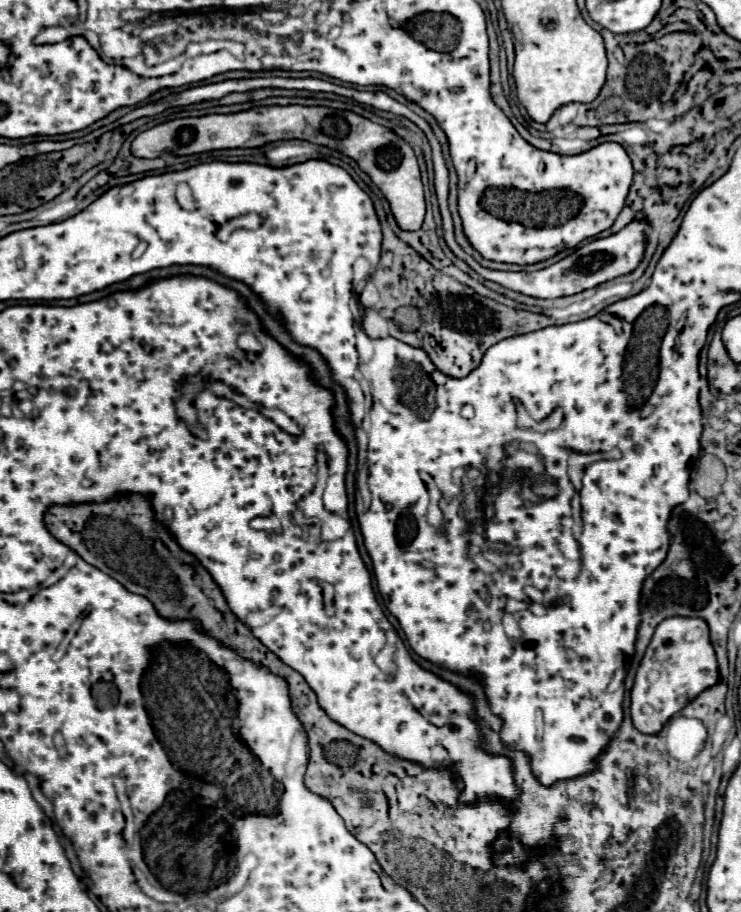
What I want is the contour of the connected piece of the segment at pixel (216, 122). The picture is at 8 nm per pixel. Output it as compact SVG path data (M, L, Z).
M258 106L236 114L176 118L140 132L132 142L132 154L138 158L158 158L164 152L182 156L224 148L258 148L274 140L290 138L322 144L354 158L390 202L398 226L402 230L420 230L426 203L414 150L392 130L348 110L332 110L324 106Z

